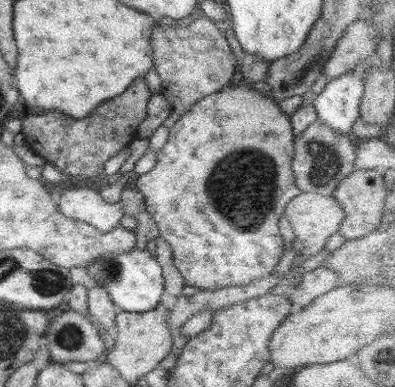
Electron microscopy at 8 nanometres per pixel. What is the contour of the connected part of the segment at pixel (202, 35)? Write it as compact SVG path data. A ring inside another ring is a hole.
M198 17L185 27L158 27L150 36L154 53L154 67L161 79L161 96L170 105L170 110L185 114L203 97L228 86L236 73L238 58L226 41L225 34L210 18Z

